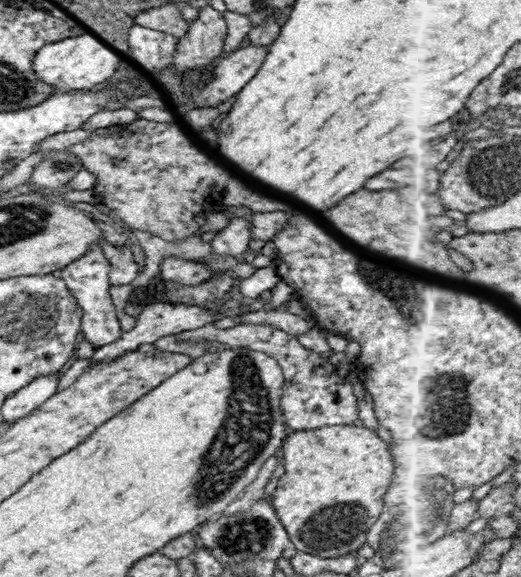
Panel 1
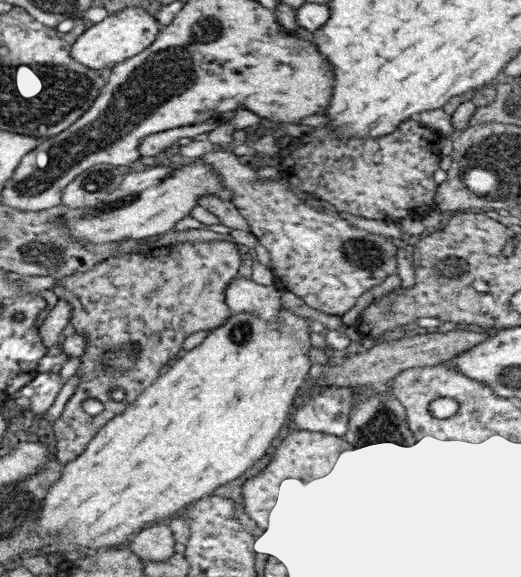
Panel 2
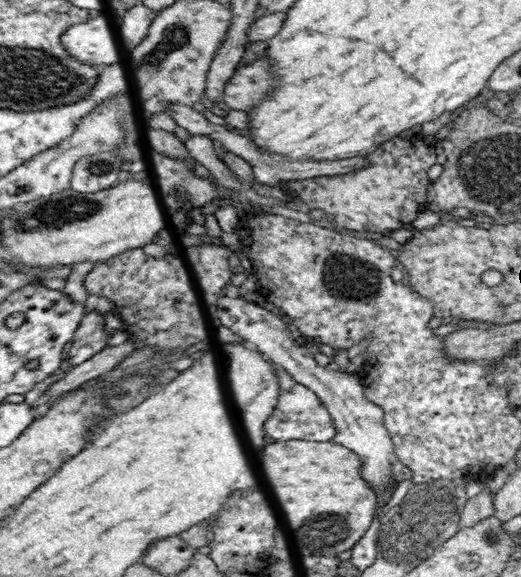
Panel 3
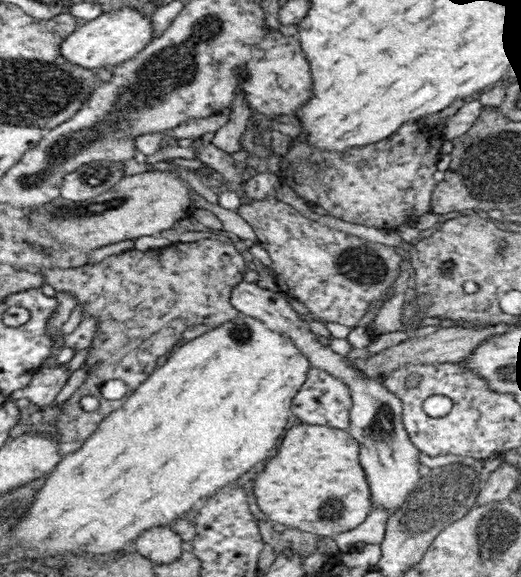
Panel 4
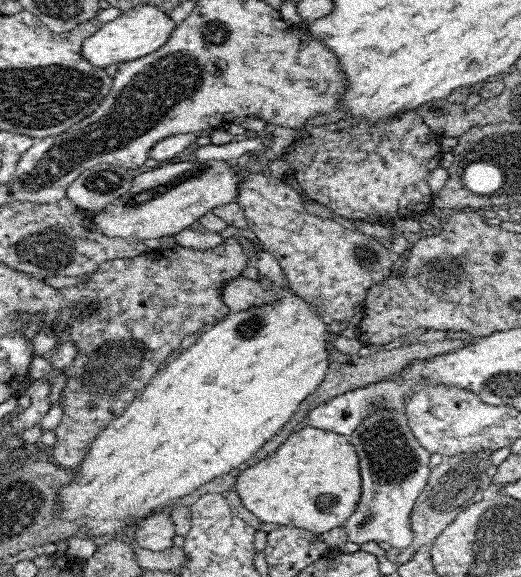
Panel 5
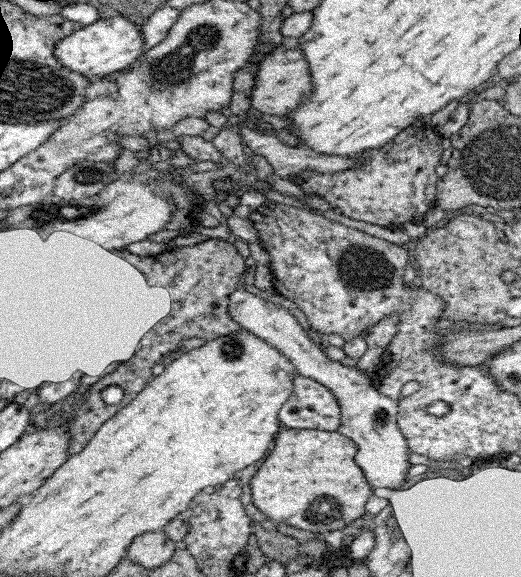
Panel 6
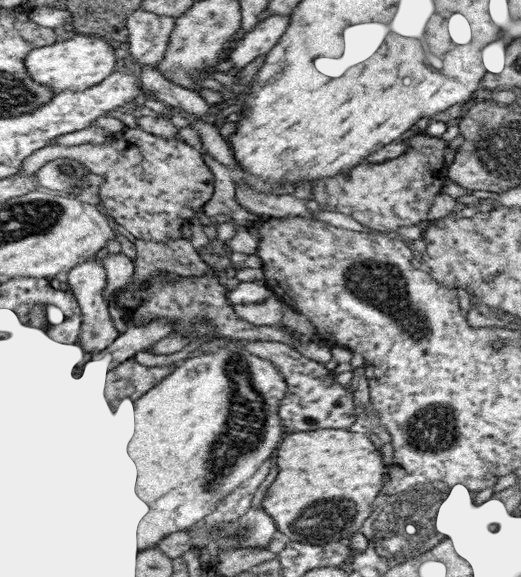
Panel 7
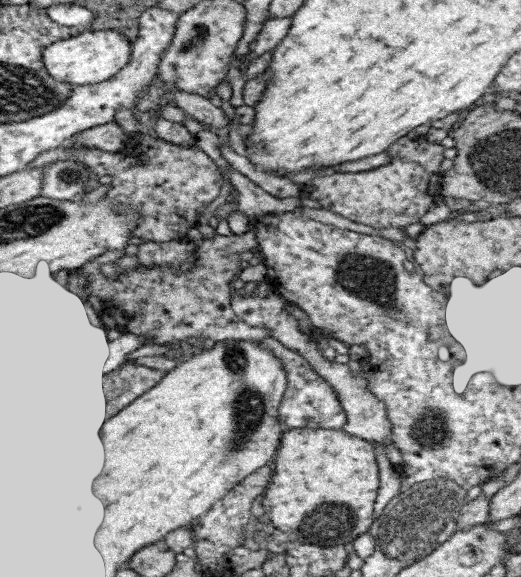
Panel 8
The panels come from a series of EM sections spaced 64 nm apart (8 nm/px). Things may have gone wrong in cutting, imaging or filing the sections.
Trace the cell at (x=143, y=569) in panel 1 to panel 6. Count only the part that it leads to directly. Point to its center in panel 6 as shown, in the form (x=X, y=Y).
(x=152, y=549)

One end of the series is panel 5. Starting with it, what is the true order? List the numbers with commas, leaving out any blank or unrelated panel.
5, 2, 4, 6, 3, 8, 7, 1

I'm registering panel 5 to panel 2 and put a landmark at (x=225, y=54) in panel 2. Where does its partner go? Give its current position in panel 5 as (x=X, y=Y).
(x=229, y=54)

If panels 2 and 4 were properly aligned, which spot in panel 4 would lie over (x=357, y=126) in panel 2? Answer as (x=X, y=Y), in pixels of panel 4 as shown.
(x=349, y=125)

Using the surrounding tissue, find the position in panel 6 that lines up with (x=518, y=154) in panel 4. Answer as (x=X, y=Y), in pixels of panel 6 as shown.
(x=517, y=149)

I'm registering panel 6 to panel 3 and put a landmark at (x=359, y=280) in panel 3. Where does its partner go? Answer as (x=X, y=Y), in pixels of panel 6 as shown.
(x=374, y=277)

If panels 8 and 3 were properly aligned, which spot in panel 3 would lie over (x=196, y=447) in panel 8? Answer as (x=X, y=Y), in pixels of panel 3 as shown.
(x=221, y=445)

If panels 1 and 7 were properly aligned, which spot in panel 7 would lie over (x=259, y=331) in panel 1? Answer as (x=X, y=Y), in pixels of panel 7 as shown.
(x=252, y=341)

